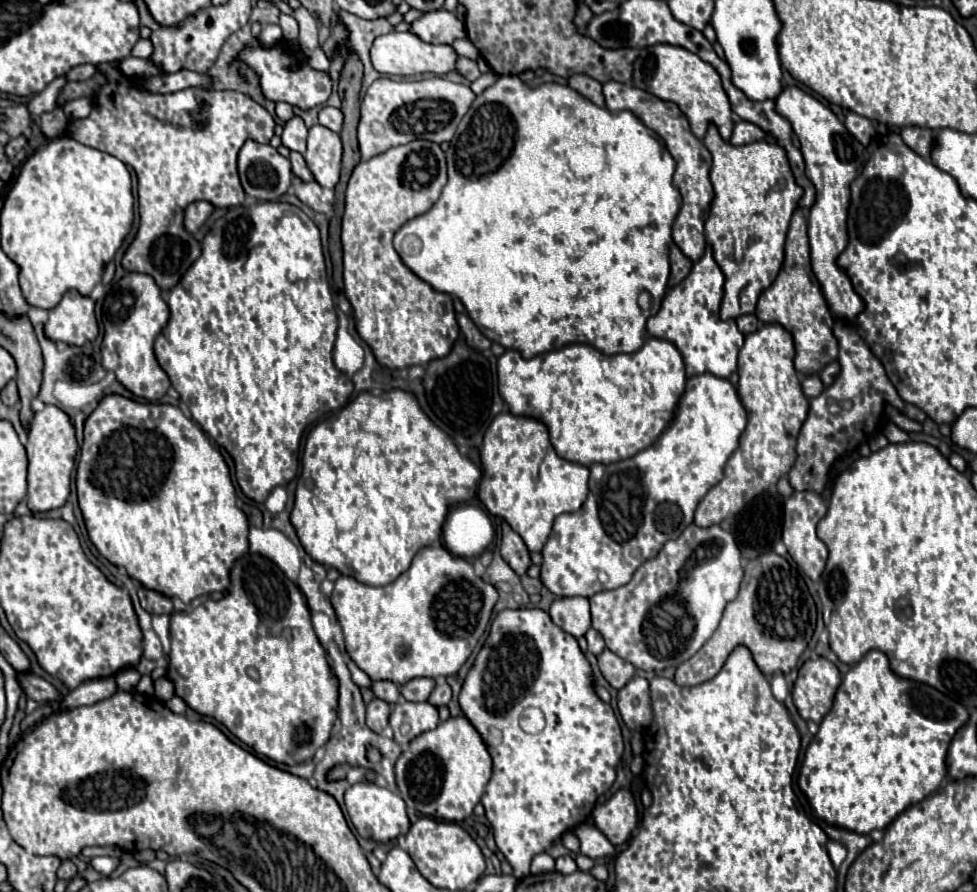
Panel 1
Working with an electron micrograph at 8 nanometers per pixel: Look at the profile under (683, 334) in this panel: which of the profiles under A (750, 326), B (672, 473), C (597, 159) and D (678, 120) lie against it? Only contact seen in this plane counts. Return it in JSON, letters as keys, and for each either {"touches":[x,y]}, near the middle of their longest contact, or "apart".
{"A":{"touches":[739,328]},"B":{"touches":[708,372]},"C":{"touches":[653,312]},"D":{"touches":[701,255]}}

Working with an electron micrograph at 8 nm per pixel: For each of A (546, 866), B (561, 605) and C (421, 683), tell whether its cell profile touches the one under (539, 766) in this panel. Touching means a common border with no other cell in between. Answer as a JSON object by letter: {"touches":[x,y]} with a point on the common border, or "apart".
{"A":{"touches":[533,859]},"B":{"touches":[560,627]},"C":"apart"}

